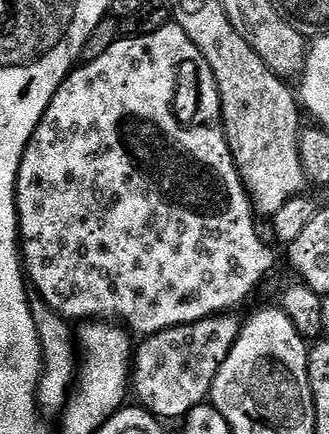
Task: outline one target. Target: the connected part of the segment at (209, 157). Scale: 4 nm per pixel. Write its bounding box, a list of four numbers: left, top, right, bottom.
[17,23,273,338]

